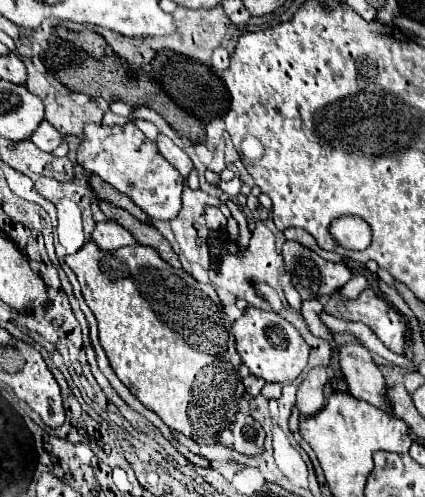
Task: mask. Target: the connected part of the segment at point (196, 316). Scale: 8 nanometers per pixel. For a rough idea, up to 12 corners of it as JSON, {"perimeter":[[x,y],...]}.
{"perimeter":[[137,243],[65,263],[115,375],[217,443],[247,393],[213,285]]}

